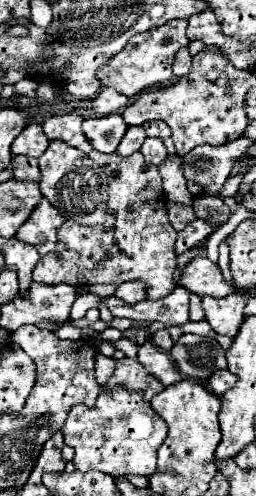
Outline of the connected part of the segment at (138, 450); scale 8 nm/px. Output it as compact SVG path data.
M105 389L97 397L95 407L85 407L85 405L75 405L67 421L61 429L65 443L75 449L76 470L83 471L103 471L113 477L119 475L145 475L151 477L157 469L157 449L161 447L165 435L167 435L167 425L165 421L151 409L149 403L141 399L139 391L127 391L127 389Z

